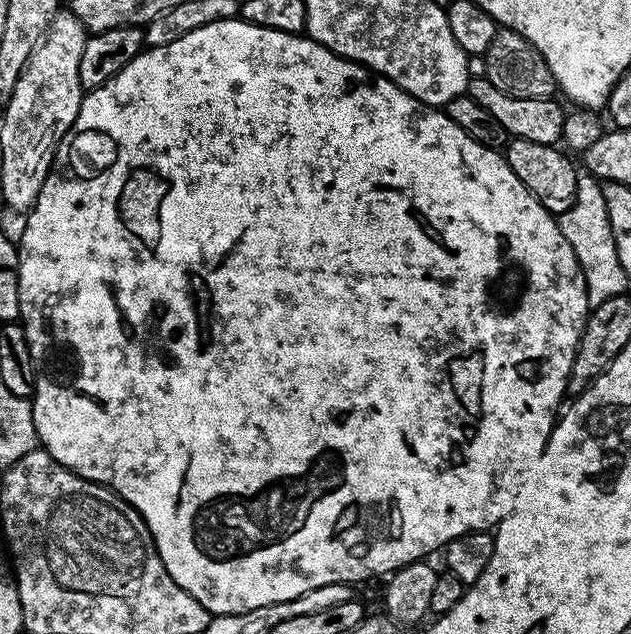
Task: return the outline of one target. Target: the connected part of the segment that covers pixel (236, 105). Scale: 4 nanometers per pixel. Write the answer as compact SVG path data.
M237 17L237 18L222 18L222 20L221 20L221 21L219 21L219 22L214 22L214 23L213 23L213 24L205 24L205 28L196 28L196 29L195 29L195 31L194 31L194 32L188 32L188 33L187 33L187 35L186 35L186 36L181 36L181 40L173 40L173 44L165 44L165 45L164 45L164 46L152 46L152 47L150 47L150 48L147 48L147 49L144 49L144 51L143 51L143 53L142 53L142 54L138 54L138 55L137 55L137 56L136 56L136 58L134 58L134 60L133 60L133 61L131 61L131 62L130 62L130 63L129 63L129 64L125 64L125 68L121 68L121 72L117 72L117 76L113 76L113 77L112 77L112 78L110 78L110 80L108 80L108 82L106 82L106 83L105 83L105 84L101 84L101 88L97 88L97 89L96 89L96 90L89 90L89 91L86 91L86 93L84 93L84 96L83 96L83 103L82 103L82 104L81 104L81 108L80 108L80 109L79 109L79 111L78 111L78 112L77 112L77 120L73 120L73 124L72 124L72 125L71 125L71 127L70 127L70 128L69 128L69 132L68 132L68 133L67 133L67 134L66 134L66 135L65 135L65 137L63 137L63 138L62 138L62 140L60 140L60 141L59 141L59 147L58 147L58 148L57 148L57 149L56 149L56 150L55 150L55 162L54 162L54 164L53 164L53 165L52 165L52 166L51 166L51 171L50 171L50 172L49 172L49 176L48 176L48 177L47 177L47 179L46 179L46 180L45 180L45 184L41 184L41 192L40 192L40 193L39 193L39 195L38 195L38 196L37 196L37 200L36 200L36 201L35 201L35 204L34 204L34 206L32 206L32 207L31 207L31 209L30 209L30 210L28 210L28 211L26 211L26 214L25 214L25 218L27 218L27 223L25 223L25 224L24 224L24 226L23 226L23 242L22 242L22 241L21 241L21 245L20 245L20 246L19 246L19 295L20 295L20 296L21 296L21 308L20 308L20 309L19 309L19 318L20 318L20 319L21 319L21 325L22 325L22 328L23 328L23 331L24 331L24 332L25 332L25 336L26 336L26 337L27 337L27 339L28 339L28 340L29 340L29 352L30 352L30 353L31 353L31 355L32 355L32 356L33 356L33 360L34 360L34 361L35 361L35 392L34 392L34 395L33 395L33 397L32 397L32 398L31 398L31 399L30 399L30 403L31 403L31 411L32 411L32 412L33 412L33 424L34 424L34 425L35 425L35 427L36 427L36 428L37 428L37 436L38 436L38 437L39 437L39 446L40 446L40 447L42 447L42 449L45 449L45 450L47 450L47 451L48 451L48 452L49 452L49 456L53 456L53 460L57 460L57 464L61 464L61 465L62 465L62 466L64 466L64 468L65 468L65 469L67 469L67 470L72 470L72 471L73 471L73 473L75 473L75 474L76 474L76 475L77 475L77 476L81 476L81 477L82 477L82 478L84 478L84 479L85 479L85 480L89 480L89 481L90 481L90 482L95 482L95 483L97 483L97 485L99 485L99 486L108 486L108 488L109 488L109 489L111 489L111 490L112 490L112 491L113 491L113 493L114 493L114 494L118 494L118 495L119 495L119 497L120 497L120 498L124 498L124 499L125 499L125 500L126 500L126 501L127 501L127 503L128 503L128 504L129 504L129 505L130 505L130 506L132 506L132 508L134 508L134 510L135 510L135 511L137 511L137 513L139 513L139 514L140 514L140 515L141 515L141 517L142 517L142 518L143 518L143 519L144 519L144 520L145 520L145 524L146 524L146 525L147 525L147 527L148 527L148 528L149 528L149 532L150 532L150 533L151 533L151 539L152 539L152 540L153 540L153 541L155 541L155 547L156 547L156 548L157 548L157 552L158 552L158 553L159 553L159 555L160 555L160 556L161 556L161 560L162 560L162 561L163 561L163 563L164 563L164 564L165 564L165 568L166 568L166 569L167 569L167 571L168 571L168 572L169 572L169 576L173 576L173 580L174 580L174 581L175 581L175 583L177 583L177 584L178 584L178 586L180 586L180 588L181 588L181 589L182 589L182 590L184 590L184 591L185 591L185 592L189 592L189 596L193 596L193 597L194 597L194 598L195 598L195 599L197 599L197 600L198 600L198 601L199 601L199 602L200 602L200 603L201 603L201 605L203 605L203 607L205 607L205 608L206 608L206 609L207 609L207 612L208 612L208 614L210 614L210 615L212 615L212 616L218 616L218 615L220 615L220 614L240 614L240 613L241 613L241 612L249 612L249 611L250 611L250 610L252 610L252 609L253 609L253 608L265 608L265 604L277 604L277 603L278 603L278 602L284 602L284 601L285 601L285 600L293 600L293 599L294 599L294 598L296 598L296 597L297 597L297 596L301 596L301 595L302 595L302 594L304 594L304 593L305 593L305 592L313 592L313 588L321 588L321 587L322 587L322 586L324 586L324 585L325 585L325 584L337 584L337 583L338 583L338 582L346 582L346 583L348 583L348 584L356 584L356 583L355 583L355 582L363 582L363 581L365 581L365 580L366 580L366 578L375 578L375 577L377 577L377 576L378 576L378 574L383 574L383 575L382 575L382 576L390 576L390 575L392 575L392 574L394 574L394 573L395 573L395 571L396 571L396 570L400 570L400 569L401 569L401 568L402 568L402 566L407 566L407 565L409 565L409 563L410 563L410 562L417 562L417 561L420 561L420 560L423 560L423 559L426 559L426 558L427 558L427 557L428 557L428 556L431 556L431 555L427 555L427 554L431 554L431 553L433 553L433 552L434 552L434 550L439 550L439 551L442 551L442 550L443 550L443 549L444 549L444 548L446 548L446 547L447 547L447 545L448 545L448 544L449 544L449 543L451 543L451 542L452 542L452 540L453 540L453 539L455 539L455 538L456 538L456 537L457 537L457 536L461 536L461 535L462 535L462 534L471 534L471 533L472 533L472 532L474 532L474 531L475 531L475 530L481 530L481 531L484 531L484 532L487 532L487 531L490 531L490 530L491 530L491 529L492 529L492 528L495 528L495 527L498 527L498 525L499 525L499 522L500 522L500 521L501 521L501 519L503 519L503 518L504 518L504 517L505 517L505 516L509 516L509 512L510 512L510 511L511 511L511 509L512 509L512 508L513 508L513 500L517 500L517 492L521 492L521 484L525 484L525 480L529 480L529 472L533 472L533 468L537 468L537 460L541 460L541 456L542 456L542 455L543 455L543 453L544 453L544 452L545 452L545 444L546 444L546 443L547 443L547 441L548 441L548 440L549 440L549 436L550 436L550 435L551 435L551 430L552 430L552 428L554 428L554 426L555 426L555 423L556 423L556 421L557 421L557 415L558 415L558 414L559 414L559 413L560 413L560 410L561 410L561 407L562 407L562 406L563 406L563 405L564 405L564 402L563 402L563 398L564 398L564 399L565 399L565 395L566 395L566 394L567 394L567 381L568 381L568 380L569 380L569 376L570 376L570 375L571 375L571 369L572 369L572 368L573 368L573 356L574 356L574 355L575 355L575 353L576 353L576 352L577 352L577 344L578 344L578 343L579 343L579 341L580 341L580 340L581 340L581 332L582 332L582 331L583 331L583 326L584 326L584 325L585 325L585 324L586 324L586 323L587 323L587 316L588 316L588 313L589 313L589 307L588 307L588 305L587 305L587 300L586 300L586 292L587 292L587 290L586 290L586 282L585 282L585 276L584 276L584 275L583 275L583 274L582 274L582 268L580 268L580 266L579 266L579 262L578 262L578 260L577 260L577 256L575 256L575 255L574 255L574 252L573 252L573 248L572 248L572 247L571 247L571 246L570 246L570 244L569 244L569 242L568 242L568 241L567 241L567 240L565 240L565 236L563 236L563 235L562 235L562 232L561 232L561 228L560 228L560 227L559 227L559 223L558 223L558 221L557 221L557 218L556 218L556 215L553 215L553 214L551 214L551 213L549 213L549 212L548 212L548 210L547 210L547 209L545 209L545 208L544 208L544 206L542 206L542 204L540 204L540 202L539 202L539 201L538 201L538 200L537 200L537 199L535 199L535 197L534 197L534 196L533 196L533 192L529 192L529 188L525 188L525 184L521 184L521 180L517 180L517 175L516 175L516 174L514 174L514 173L513 173L513 168L509 168L509 164L508 164L508 163L507 163L507 160L506 160L506 157L504 157L504 155L503 155L503 154L502 154L502 153L500 153L500 151L498 151L498 150L494 150L494 149L493 149L493 148L489 148L489 147L488 147L488 146L486 146L486 145L485 145L485 144L477 144L477 140L473 140L473 136L469 136L469 132L464 132L464 130L463 130L463 129L461 129L461 128L457 128L457 124L453 124L453 120L449 120L449 116L448 116L448 115L447 115L447 113L446 113L446 112L444 112L444 111L443 111L443 110L442 110L442 109L439 109L439 108L436 108L436 107L434 107L434 106L427 106L427 105L426 105L426 104L425 104L425 103L423 103L423 102L422 102L422 101L421 101L421 100L417 100L417 99L416 99L416 98L415 98L415 97L413 97L413 95L412 95L412 94L410 94L410 93L409 93L409 92L405 92L405 91L404 91L404 90L402 90L402 89L401 89L401 88L400 88L400 86L398 86L398 85L397 85L397 84L393 84L393 83L392 83L392 82L391 82L391 81L390 81L390 80L388 80L388 79L387 79L387 78L386 78L386 76L385 76L385 75L383 75L383 74L376 74L376 73L375 73L375 71L374 71L374 70L368 70L368 69L367 69L367 67L365 67L365 66L362 66L362 64L360 64L360 63L359 63L359 62L350 62L350 61L349 61L349 60L348 60L348 59L347 59L347 58L343 58L343 57L342 57L342 56L341 56L341 55L339 55L339 54L335 54L335 53L333 53L333 52L332 52L332 51L331 51L331 50L330 50L330 49L329 49L329 48L325 48L325 47L324 47L324 46L323 46L323 45L322 45L322 44L320 44L320 42L315 42L315 41L313 41L313 40L312 40L312 38L311 38L311 37L310 37L310 36L304 36L304 35L303 35L303 34L302 34L302 33L297 33L297 34L290 34L290 33L289 33L289 32L281 32L281 31L280 31L280 30L274 30L274 29L273 29L273 28L261 28L261 27L260 27L260 26L258 26L258 25L257 25L257 24L249 24L249 23L248 23L248 22L244 22L244 21L243 21L243 19L242 19L242 17Z

